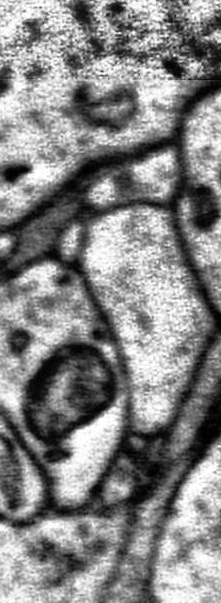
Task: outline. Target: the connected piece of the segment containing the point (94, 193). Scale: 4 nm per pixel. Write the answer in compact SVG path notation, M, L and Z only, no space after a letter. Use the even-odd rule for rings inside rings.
M152 148L147 152L141 153L132 160L134 162L130 163L121 174L116 170L112 170L109 174L104 174L101 178L94 179L88 186L89 204L96 209L96 212L115 210L117 206L123 206L125 204L143 204L146 206L159 206L161 208L171 207L171 202L174 201L173 203L175 203L181 197L180 185L185 185L186 171L180 150L164 149L168 148Z

